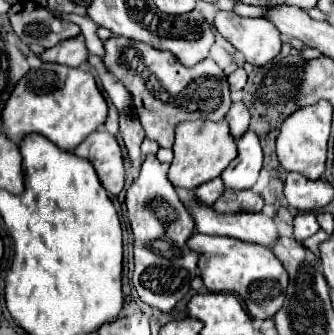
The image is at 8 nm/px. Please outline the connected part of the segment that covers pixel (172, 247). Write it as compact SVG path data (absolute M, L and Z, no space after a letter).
M148 154L140 176L126 190L126 210L134 234L132 284L146 304L162 312L170 312L174 304L188 294L190 280L196 276L198 264L198 252L190 250L186 244L194 232L194 220L188 208L180 202L174 186L168 182L168 168L170 164Z

